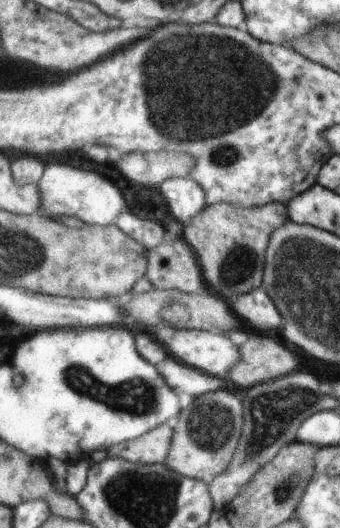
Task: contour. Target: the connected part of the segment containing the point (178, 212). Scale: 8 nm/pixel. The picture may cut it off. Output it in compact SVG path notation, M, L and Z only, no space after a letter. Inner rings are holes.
M191 177L167 179L159 189L170 212L183 225L209 206L205 190Z

